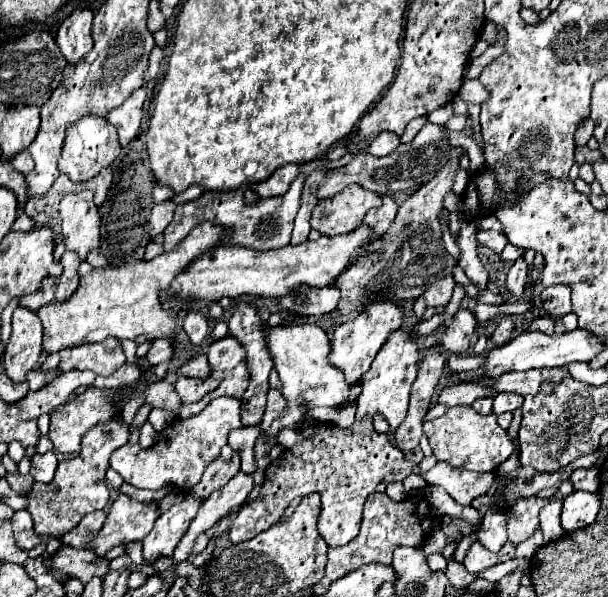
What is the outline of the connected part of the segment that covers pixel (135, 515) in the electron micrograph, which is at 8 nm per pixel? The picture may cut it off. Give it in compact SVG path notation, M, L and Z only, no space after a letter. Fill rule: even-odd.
M120 494L110 506L104 526L90 536L86 548L98 558L102 558L114 546L142 540L152 530L152 524L156 518L158 518L158 512L154 502L144 504Z

